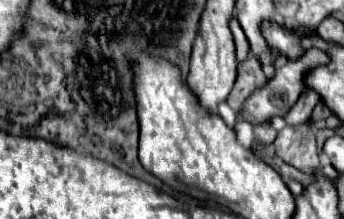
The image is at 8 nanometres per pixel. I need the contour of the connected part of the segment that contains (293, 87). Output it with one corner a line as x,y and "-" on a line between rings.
311,48
305,52
305,56
301,56
299,60
287,60
287,62
281,62
277,64
277,70
275,70
275,78
269,80
265,84
265,88
259,88
255,90
253,96
249,96
249,100
245,102
243,106
243,118
251,124
259,124
259,122
267,122
271,120
273,116
283,116
287,112
287,108
291,108
291,104
299,98
299,94
303,92
303,74
307,70
311,70
315,64
325,64
327,62
327,54
325,52
319,52
317,48

